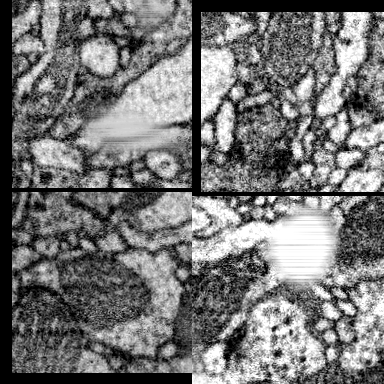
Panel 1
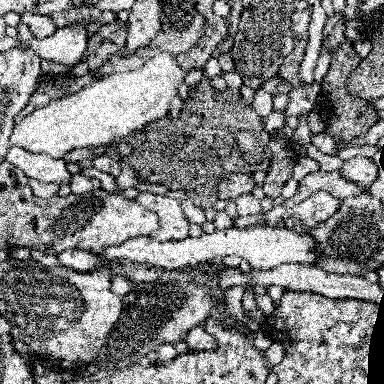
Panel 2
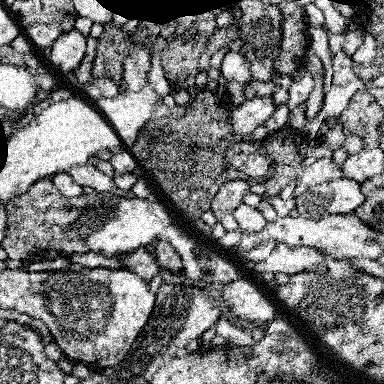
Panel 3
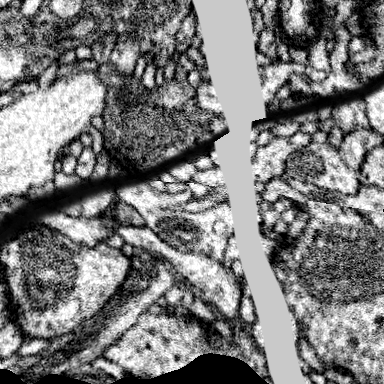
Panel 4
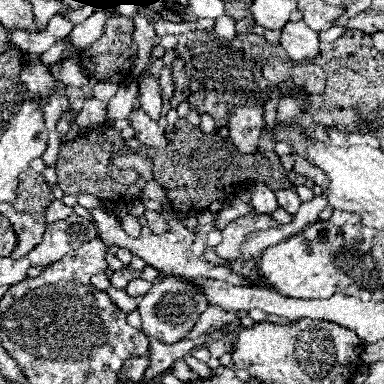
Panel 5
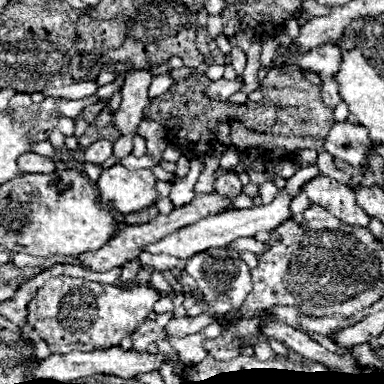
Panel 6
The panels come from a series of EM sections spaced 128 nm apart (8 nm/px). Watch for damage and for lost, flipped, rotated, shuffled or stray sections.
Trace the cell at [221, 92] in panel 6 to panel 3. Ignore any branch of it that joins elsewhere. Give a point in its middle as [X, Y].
[243, 122]

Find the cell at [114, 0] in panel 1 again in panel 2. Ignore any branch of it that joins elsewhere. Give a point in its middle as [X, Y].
[123, 0]

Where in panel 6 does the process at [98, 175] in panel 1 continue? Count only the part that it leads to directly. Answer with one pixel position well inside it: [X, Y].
[30, 164]

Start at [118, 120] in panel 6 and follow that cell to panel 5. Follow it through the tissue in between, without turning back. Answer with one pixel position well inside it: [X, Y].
[246, 123]

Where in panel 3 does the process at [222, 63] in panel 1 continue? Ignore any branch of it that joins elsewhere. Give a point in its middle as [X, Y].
[68, 133]

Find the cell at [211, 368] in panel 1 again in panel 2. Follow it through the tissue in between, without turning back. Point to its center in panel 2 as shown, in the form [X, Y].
[167, 353]

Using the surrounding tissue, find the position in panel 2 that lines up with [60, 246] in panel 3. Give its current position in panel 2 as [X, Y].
[27, 248]

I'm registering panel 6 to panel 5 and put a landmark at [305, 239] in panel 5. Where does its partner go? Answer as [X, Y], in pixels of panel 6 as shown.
[85, 186]

